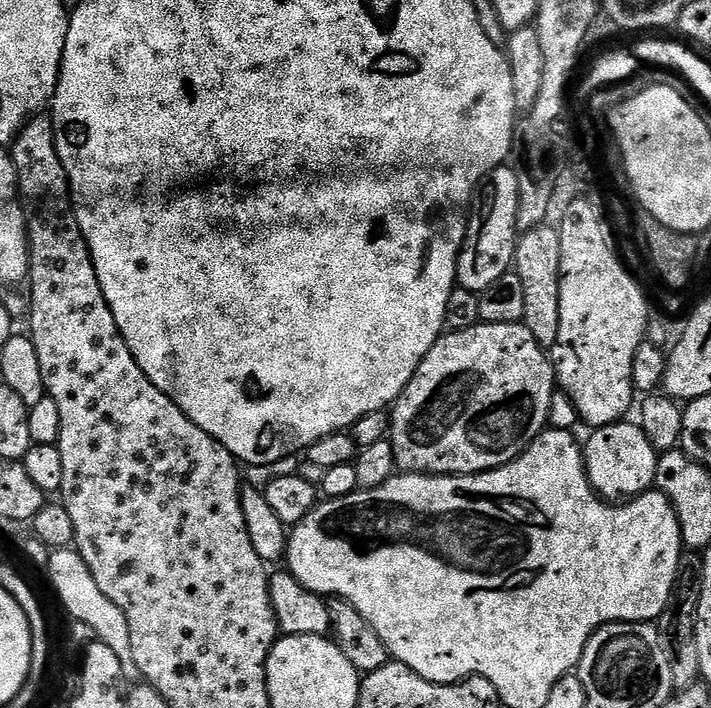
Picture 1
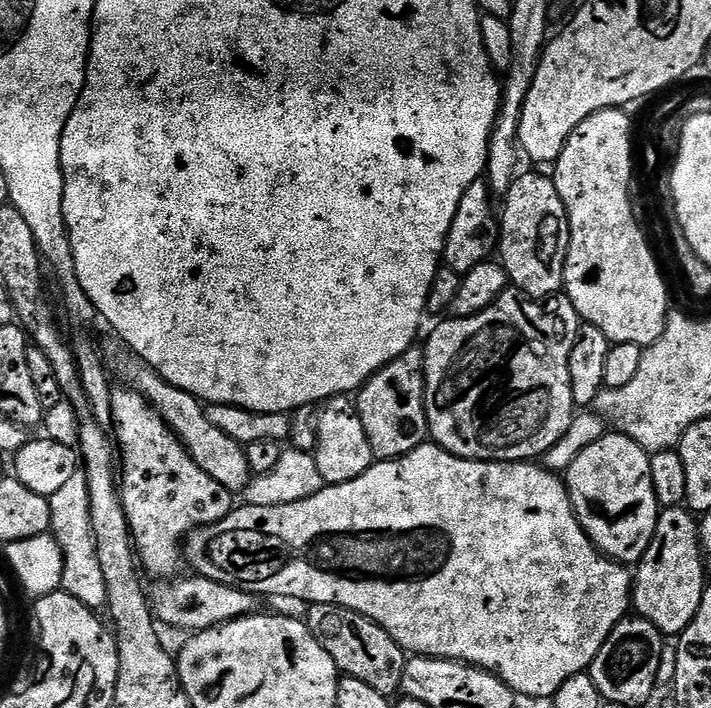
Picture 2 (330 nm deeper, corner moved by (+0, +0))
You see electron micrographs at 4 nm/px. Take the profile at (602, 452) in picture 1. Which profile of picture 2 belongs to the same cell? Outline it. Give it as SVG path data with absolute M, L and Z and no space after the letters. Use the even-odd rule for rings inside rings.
M606 434L598 442L594 442L594 446L586 446L586 450L582 450L578 458L574 458L566 473L566 487L578 522L592 543L610 560L625 566L639 564L642 554L646 554L654 538L656 523L662 511L654 494L654 482L650 482L649 453L629 436Z

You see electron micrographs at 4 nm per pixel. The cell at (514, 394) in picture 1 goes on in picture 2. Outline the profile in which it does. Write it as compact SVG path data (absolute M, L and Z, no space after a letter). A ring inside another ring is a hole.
M509 287L495 302L486 310L482 310L478 314L474 314L470 318L444 318L439 321L440 324L428 336L428 341L422 344L424 350L424 405L426 406L426 418L428 419L429 437L440 447L446 449L450 454L460 456L464 460L491 460L493 462L532 462L537 458L543 457L546 450L550 450L550 446L554 446L554 442L558 442L558 438L562 438L562 434L566 434L566 430L570 426L574 415L574 405L572 403L572 391L570 390L570 350L574 350L576 345L576 335L580 329L582 321L576 312L576 307L570 302L567 294L557 294L549 296L547 300L532 300L525 292L519 292L517 288Z

